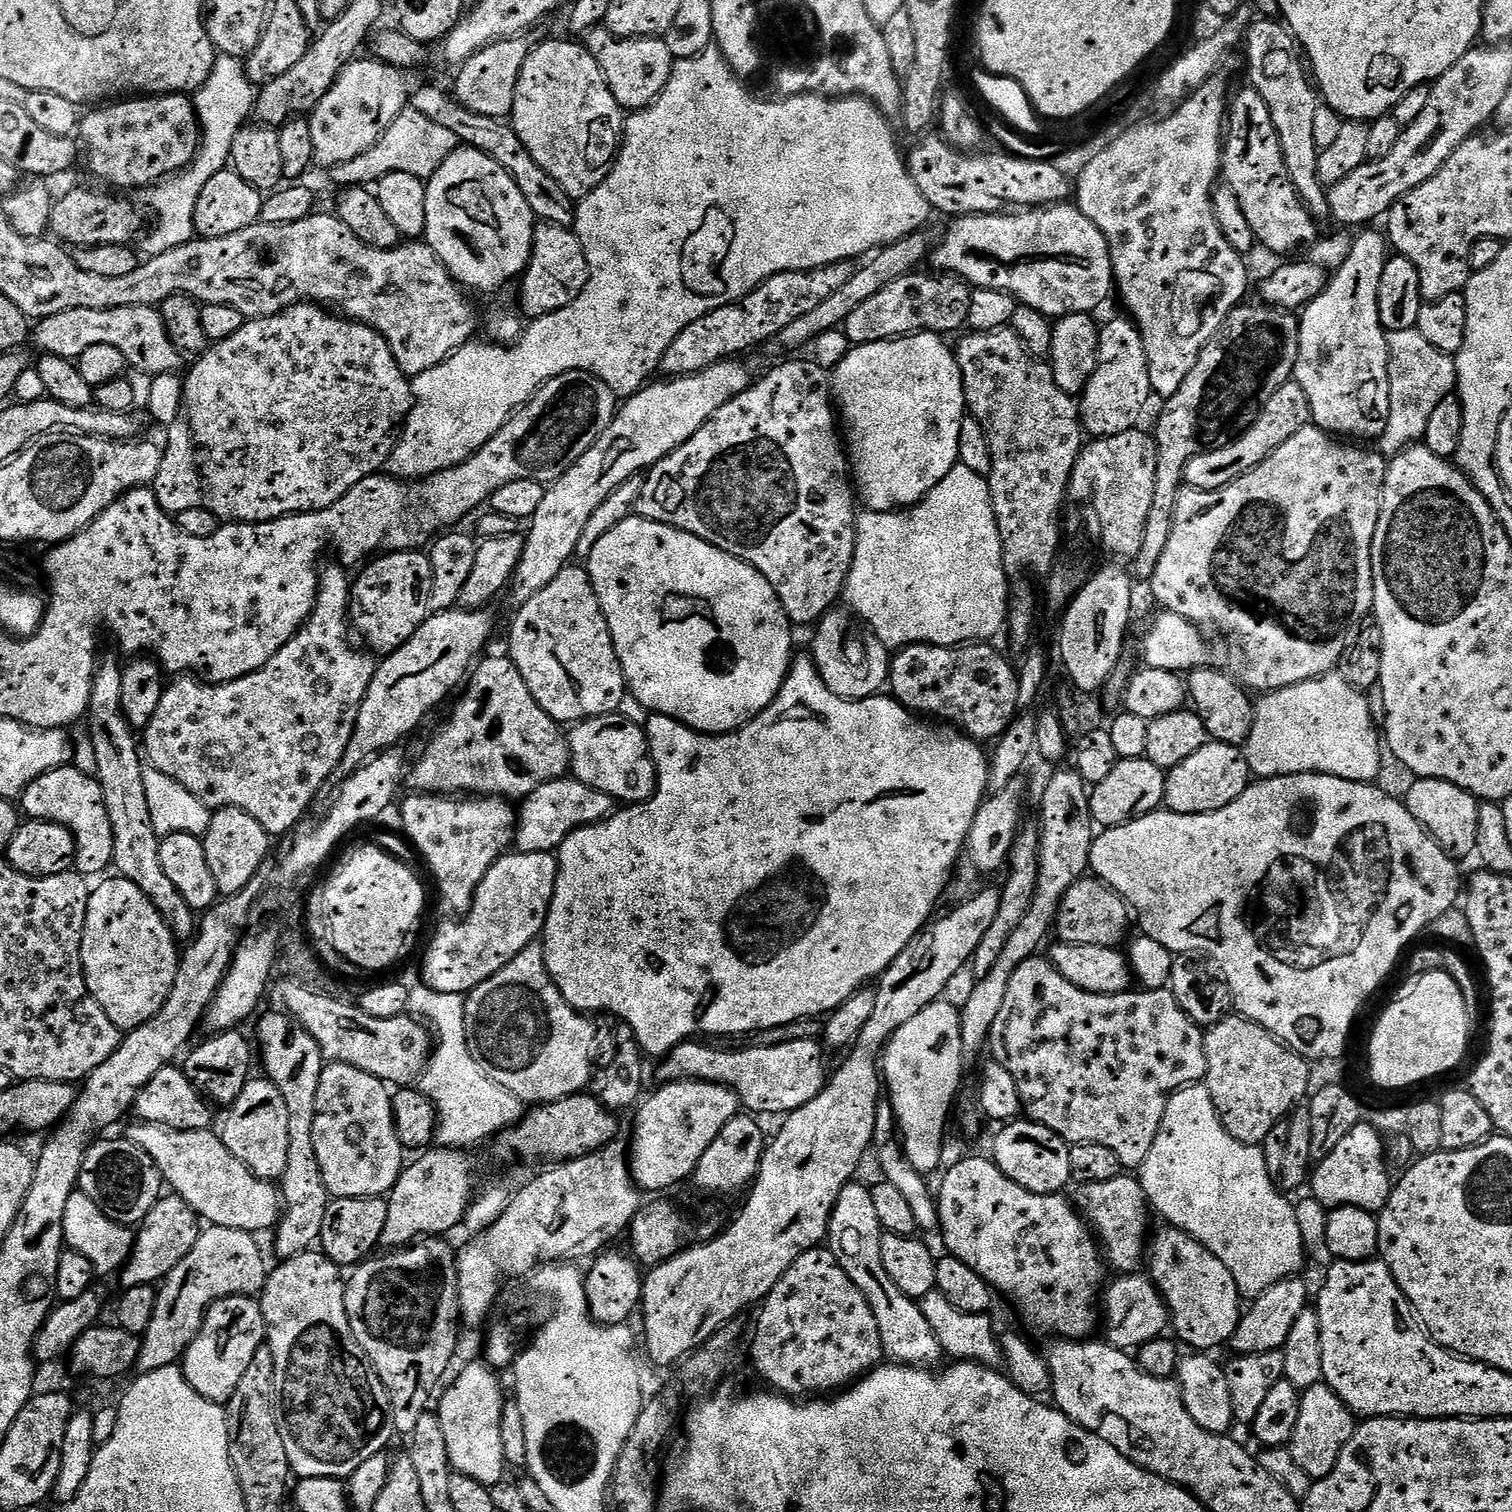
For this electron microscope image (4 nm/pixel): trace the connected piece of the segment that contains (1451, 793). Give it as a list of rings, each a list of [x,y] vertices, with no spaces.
[[[1419,778],[1411,781],[1408,793],[1402,796],[1404,805],[1414,814],[1414,818],[1434,837],[1438,846],[1453,858],[1471,857],[1476,851],[1478,842],[1478,810],[1481,801],[1477,800],[1462,786],[1454,786],[1454,782],[1442,782],[1438,778]]]

